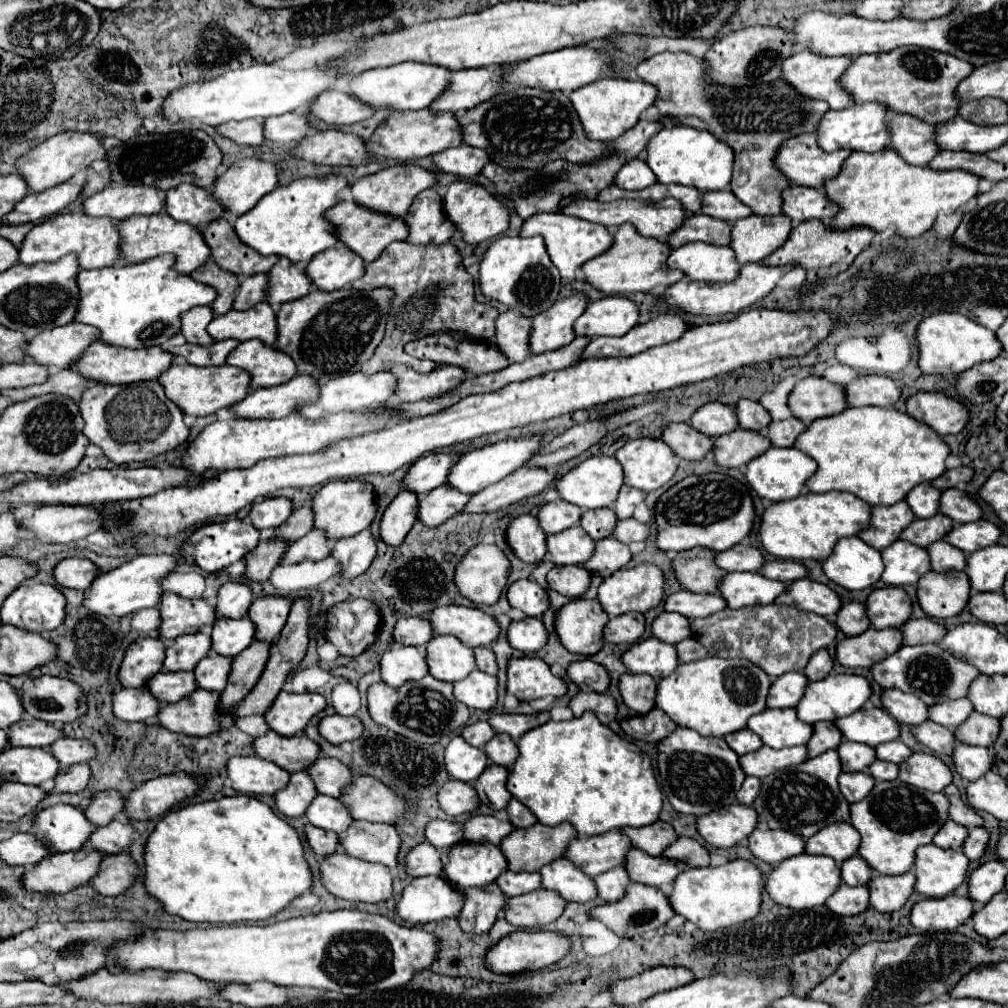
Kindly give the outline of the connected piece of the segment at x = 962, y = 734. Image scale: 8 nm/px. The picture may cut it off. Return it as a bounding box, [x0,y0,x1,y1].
[954,713,1000,747]

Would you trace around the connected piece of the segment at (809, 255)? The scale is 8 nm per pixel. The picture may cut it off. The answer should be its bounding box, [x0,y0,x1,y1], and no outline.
[768,221,874,283]

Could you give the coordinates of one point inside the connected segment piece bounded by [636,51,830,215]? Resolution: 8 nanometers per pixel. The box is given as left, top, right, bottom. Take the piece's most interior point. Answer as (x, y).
(754, 121)

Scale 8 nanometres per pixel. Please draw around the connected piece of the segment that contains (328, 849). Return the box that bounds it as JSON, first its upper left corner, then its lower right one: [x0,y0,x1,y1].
[304,823,338,857]

